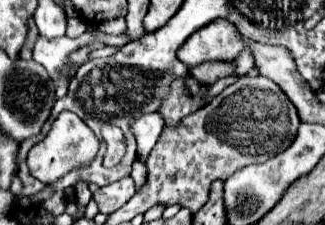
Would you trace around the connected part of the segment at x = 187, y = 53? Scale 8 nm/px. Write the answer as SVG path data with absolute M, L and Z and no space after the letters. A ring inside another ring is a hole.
M215 19L197 29L197 33L193 33L187 43L181 45L177 59L193 69L205 61L233 61L243 47L245 43L237 33L237 27L231 21Z

